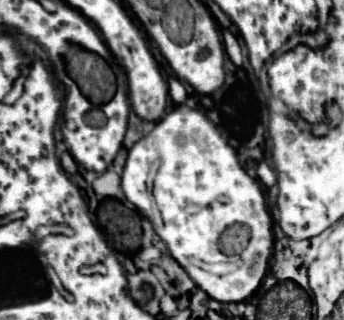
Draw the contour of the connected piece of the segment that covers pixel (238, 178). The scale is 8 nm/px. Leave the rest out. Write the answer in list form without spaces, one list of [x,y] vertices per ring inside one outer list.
[[[180,104],[158,120],[154,130],[128,150],[122,190],[166,242],[171,257],[208,296],[218,302],[234,302],[234,298],[250,298],[260,288],[274,246],[272,216],[266,208],[264,190],[260,182],[242,168],[238,152],[222,138],[216,124],[212,124],[202,110]]]

